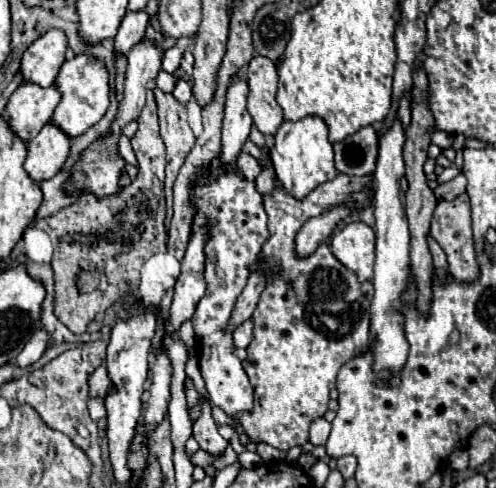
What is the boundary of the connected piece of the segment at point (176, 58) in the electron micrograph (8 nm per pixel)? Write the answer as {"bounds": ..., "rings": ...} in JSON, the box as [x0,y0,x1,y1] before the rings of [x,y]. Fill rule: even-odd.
{"bounds":[161,36,193,74],"rings":[[[183,36],[183,38],[179,38],[177,44],[175,44],[173,48],[165,50],[165,54],[163,54],[163,66],[161,66],[165,72],[175,74],[175,72],[179,70],[183,52],[187,50],[187,44],[193,44],[193,38],[191,38],[191,36]]]}

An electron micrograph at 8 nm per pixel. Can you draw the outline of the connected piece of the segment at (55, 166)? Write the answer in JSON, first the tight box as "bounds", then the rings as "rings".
{"bounds":[25,122,71,182],"rings":[[[47,122],[41,132],[29,140],[27,150],[29,154],[25,160],[25,170],[29,176],[33,176],[33,180],[41,182],[53,178],[63,168],[71,152],[71,136],[53,122]]]}

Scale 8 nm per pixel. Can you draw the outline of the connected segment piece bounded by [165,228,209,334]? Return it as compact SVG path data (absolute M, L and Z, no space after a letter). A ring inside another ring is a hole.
M199 228L193 232L185 258L181 260L181 276L175 284L175 294L173 294L173 304L171 304L171 316L165 326L165 334L171 334L173 330L179 330L181 322L189 320L193 316L193 308L197 306L197 300L205 294L205 282L201 280L201 268L205 266L205 254L203 254L203 244L205 244L205 228Z

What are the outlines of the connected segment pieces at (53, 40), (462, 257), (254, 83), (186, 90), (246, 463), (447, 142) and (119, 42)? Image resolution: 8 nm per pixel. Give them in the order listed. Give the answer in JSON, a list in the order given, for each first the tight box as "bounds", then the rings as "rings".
[{"bounds":[21,30,67,86],"rings":[[[49,30],[39,36],[23,54],[21,72],[25,80],[39,86],[51,86],[67,56],[67,34],[63,30]]]},{"bounds":[429,192,477,282],"rings":[[[467,192],[459,194],[455,200],[447,202],[447,200],[439,200],[435,212],[433,212],[433,220],[431,220],[431,230],[429,234],[439,242],[439,246],[445,250],[447,254],[447,262],[449,262],[449,272],[461,280],[461,282],[469,282],[469,280],[477,280],[477,260],[475,260],[475,248],[473,248],[473,236],[471,236],[471,208],[469,208],[469,196]]]},{"bounds":[247,54,283,136],"rings":[[[255,54],[247,66],[247,110],[253,118],[253,124],[263,132],[263,136],[273,136],[283,122],[281,106],[275,102],[277,80],[279,76],[275,62]]]},{"bounds":[173,80,193,104],"rings":[[[179,80],[177,86],[175,86],[175,90],[173,90],[173,96],[179,100],[179,104],[187,104],[191,100],[191,96],[193,96],[191,84],[185,82],[185,80]]]},{"bounds":[237,451,264,468],"rings":[[[251,451],[242,452],[238,455],[237,459],[240,466],[244,468],[253,468],[264,463],[261,457],[256,452]]]},{"bounds":[431,130,454,148],"rings":[[[434,130],[431,134],[431,143],[436,144],[440,148],[446,148],[452,145],[454,137],[445,131]]]},{"bounds":[115,10,149,56],"rings":[[[147,10],[127,12],[125,18],[123,18],[123,22],[121,22],[121,26],[119,26],[119,32],[115,36],[115,52],[123,54],[123,56],[129,54],[131,46],[145,36],[147,24],[149,24]]]}]

